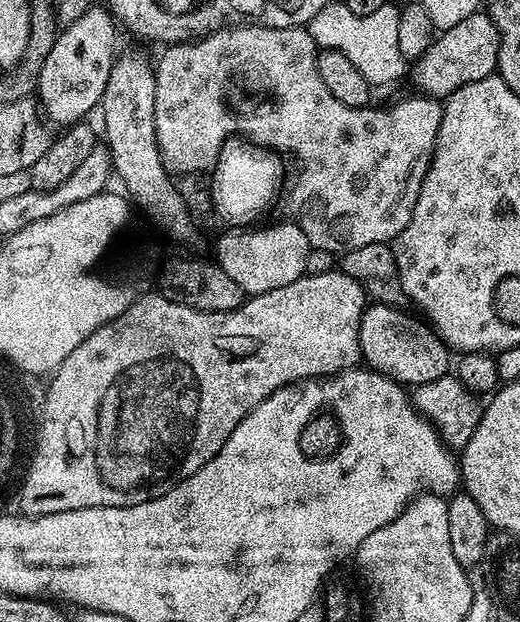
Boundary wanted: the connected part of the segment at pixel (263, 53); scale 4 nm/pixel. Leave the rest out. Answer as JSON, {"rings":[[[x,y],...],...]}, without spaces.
{"rings":[[[239,25],[236,27],[228,27],[221,31],[214,31],[210,35],[203,35],[202,38],[185,43],[176,43],[165,48],[166,51],[158,59],[158,65],[153,68],[155,77],[155,129],[156,141],[159,143],[160,157],[167,170],[175,176],[179,175],[194,175],[197,171],[209,172],[217,165],[217,155],[221,151],[221,146],[224,145],[227,138],[230,136],[243,136],[253,143],[258,143],[262,147],[283,149],[294,151],[296,158],[302,162],[302,172],[298,175],[298,180],[294,183],[294,188],[290,191],[290,196],[286,199],[286,207],[290,210],[289,218],[297,227],[304,233],[304,237],[308,237],[311,248],[328,250],[333,253],[345,253],[352,249],[360,249],[360,245],[376,245],[377,243],[390,243],[402,230],[408,225],[408,221],[412,217],[412,209],[416,205],[416,197],[420,197],[420,185],[424,181],[424,177],[428,173],[428,165],[432,161],[432,153],[436,145],[436,133],[440,129],[440,117],[442,116],[442,103],[433,97],[417,97],[418,99],[402,99],[399,103],[394,103],[391,107],[374,107],[375,105],[367,105],[364,107],[349,107],[340,101],[336,101],[336,97],[332,97],[332,93],[328,93],[328,85],[324,85],[324,80],[320,78],[320,69],[318,68],[318,52],[320,48],[314,44],[314,38],[310,36],[309,30],[305,26],[300,27],[252,27],[249,25]]]}

